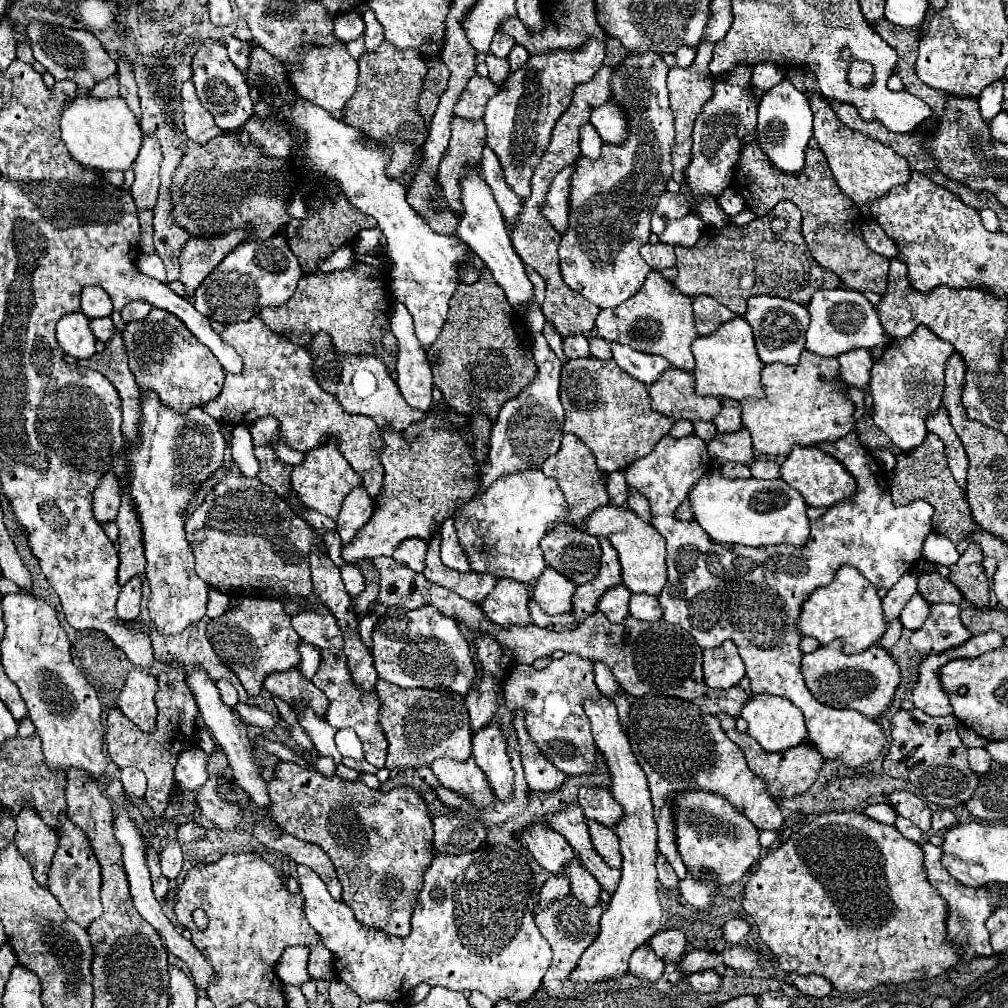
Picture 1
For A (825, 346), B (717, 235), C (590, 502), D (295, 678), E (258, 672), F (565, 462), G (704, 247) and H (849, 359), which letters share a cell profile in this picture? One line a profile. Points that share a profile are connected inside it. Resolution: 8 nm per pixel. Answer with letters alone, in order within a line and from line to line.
A
B G
C F
D
E
H

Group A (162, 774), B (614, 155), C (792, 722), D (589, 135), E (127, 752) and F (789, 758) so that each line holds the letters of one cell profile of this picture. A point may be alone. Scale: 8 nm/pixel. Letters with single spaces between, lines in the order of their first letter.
A E
B
C
D
F

